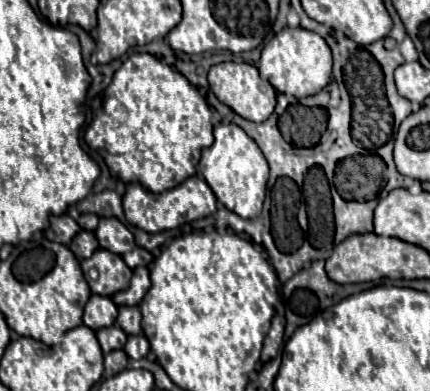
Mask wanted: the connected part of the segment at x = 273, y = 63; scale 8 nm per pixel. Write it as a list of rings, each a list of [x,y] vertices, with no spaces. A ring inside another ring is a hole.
[[[285,27],[269,43],[265,43],[259,59],[259,73],[279,93],[307,97],[321,91],[331,79],[331,49],[325,39],[303,27]]]

